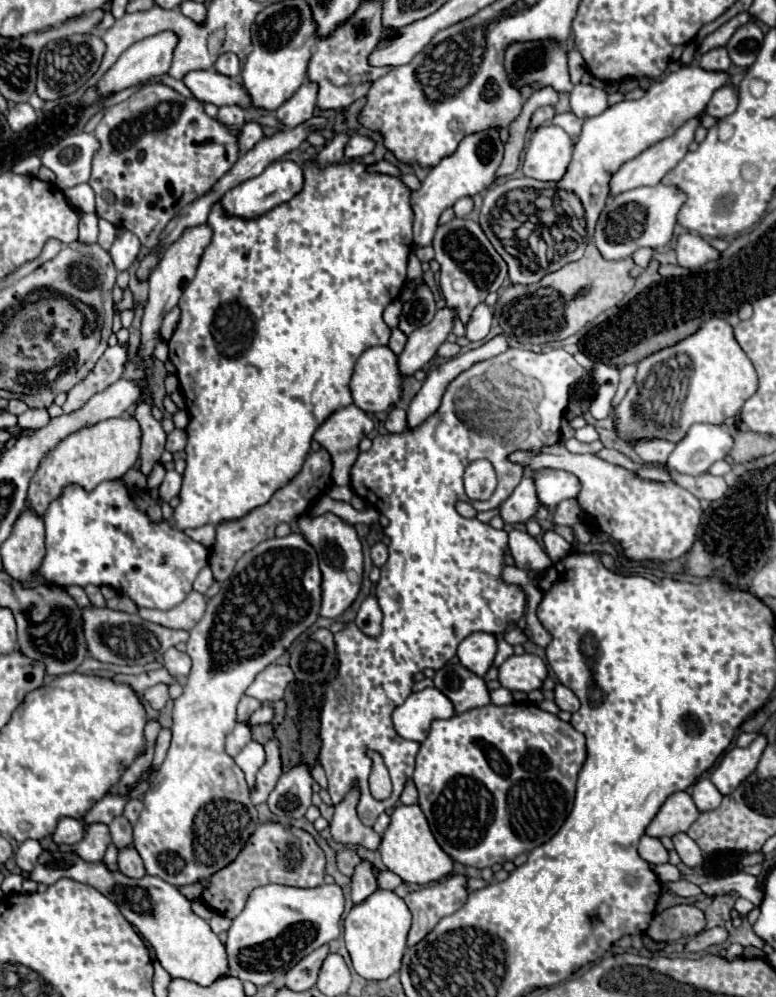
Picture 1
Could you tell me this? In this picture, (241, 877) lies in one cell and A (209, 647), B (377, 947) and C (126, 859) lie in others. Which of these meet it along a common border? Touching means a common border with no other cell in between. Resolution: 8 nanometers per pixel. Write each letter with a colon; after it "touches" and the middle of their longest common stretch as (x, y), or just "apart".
A: touches (233, 859)
B: apart
C: apart

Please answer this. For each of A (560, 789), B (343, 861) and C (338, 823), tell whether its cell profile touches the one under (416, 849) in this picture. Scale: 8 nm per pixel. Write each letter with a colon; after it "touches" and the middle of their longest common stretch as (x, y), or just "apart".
A: touches (432, 833)
B: apart
C: touches (379, 843)

